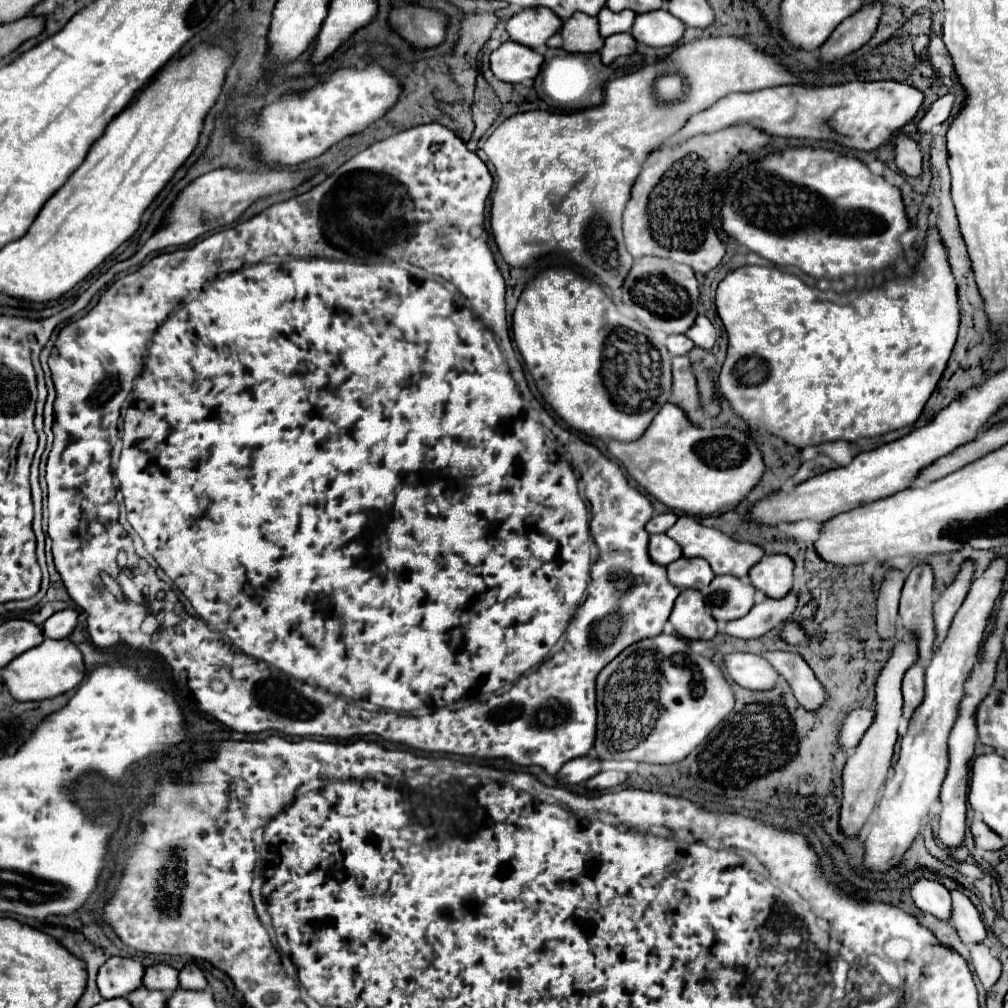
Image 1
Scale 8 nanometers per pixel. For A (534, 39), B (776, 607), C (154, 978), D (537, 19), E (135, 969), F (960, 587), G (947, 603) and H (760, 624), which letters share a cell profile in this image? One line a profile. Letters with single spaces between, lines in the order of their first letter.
A D
B H
C
E
F G

